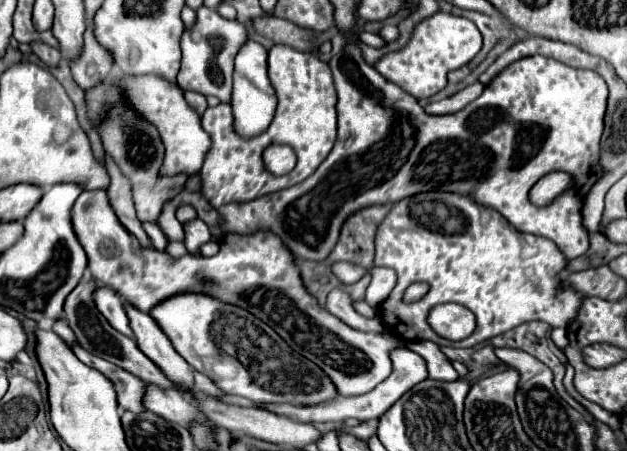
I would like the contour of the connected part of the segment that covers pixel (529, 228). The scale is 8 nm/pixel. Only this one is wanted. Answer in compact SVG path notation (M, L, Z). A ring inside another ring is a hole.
M349 40L343 48L343 56L331 58L329 66L339 94L337 142L329 156L301 184L245 204L221 206L219 212L223 216L223 226L211 228L213 236L219 236L219 232L251 234L263 228L279 234L297 258L325 260L337 244L343 222L355 214L355 210L375 204L395 204L419 192L447 190L467 196L471 194L471 198L477 202L499 210L519 232L529 232L553 240L567 260L573 260L589 250L589 234L583 226L581 210L585 196L603 176L603 168L599 166L599 140L603 134L603 116L607 106L607 84L597 72L577 70L545 56L521 58L509 64L499 76L495 76L485 86L483 94L467 108L449 116L429 116L411 94L369 66L355 42ZM551 170L571 174L575 184L557 196L549 206L539 208L531 204L529 190Z

